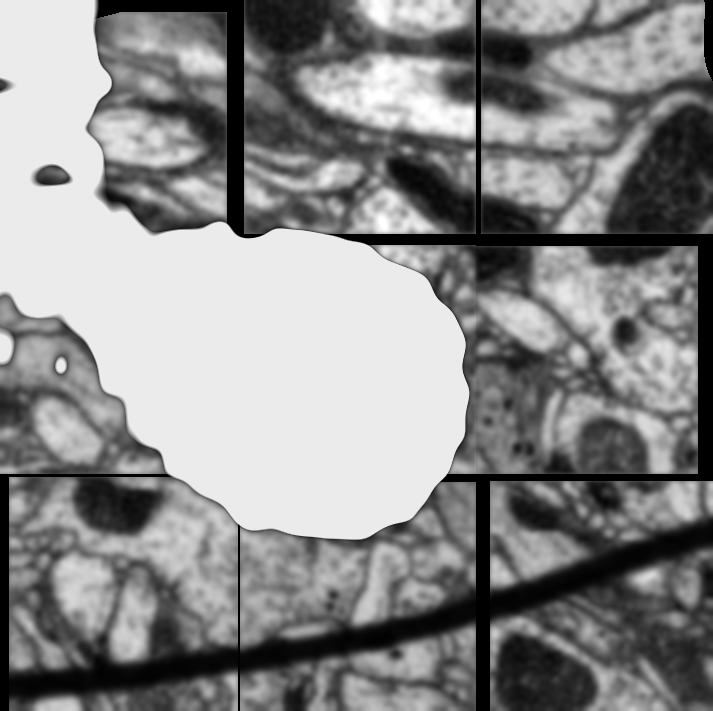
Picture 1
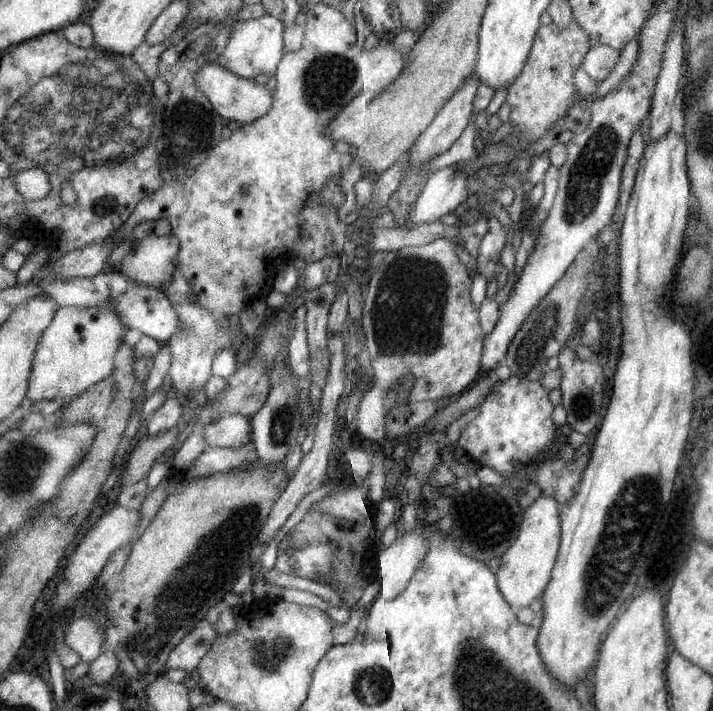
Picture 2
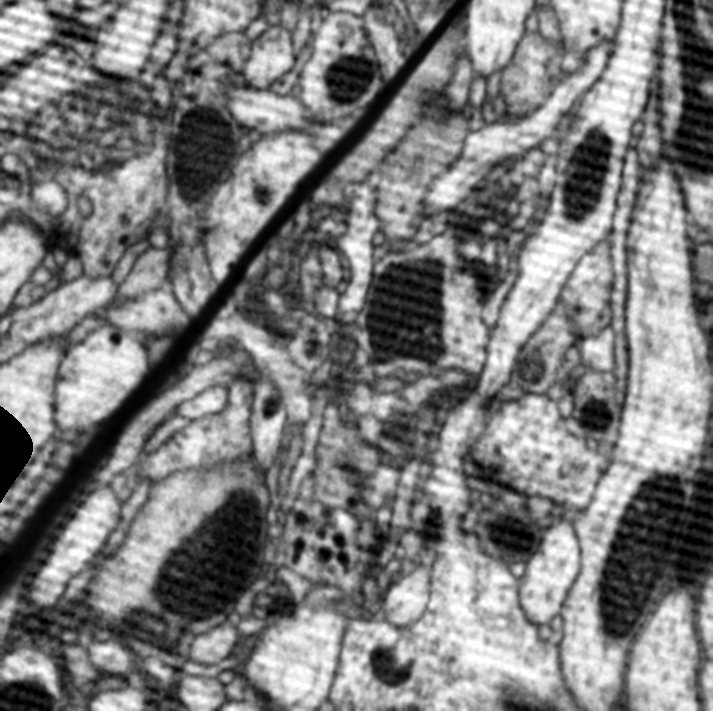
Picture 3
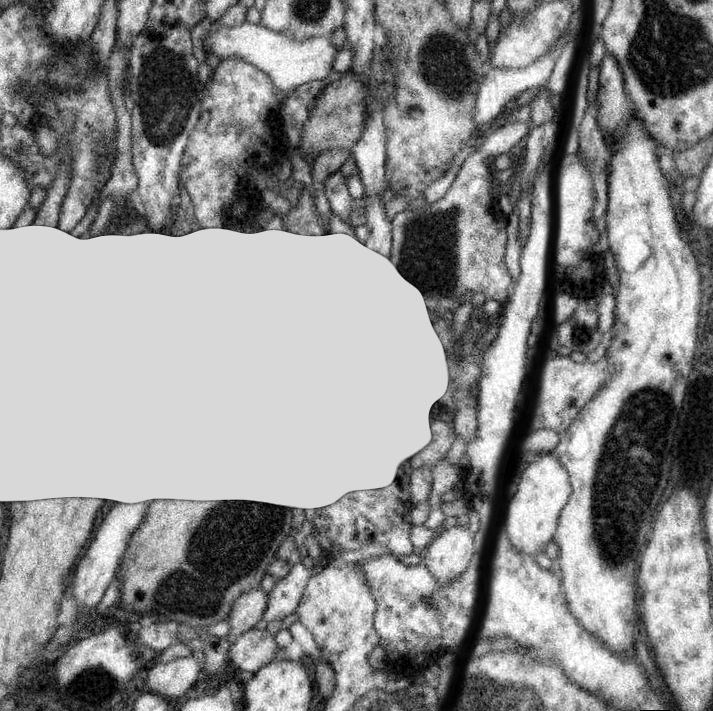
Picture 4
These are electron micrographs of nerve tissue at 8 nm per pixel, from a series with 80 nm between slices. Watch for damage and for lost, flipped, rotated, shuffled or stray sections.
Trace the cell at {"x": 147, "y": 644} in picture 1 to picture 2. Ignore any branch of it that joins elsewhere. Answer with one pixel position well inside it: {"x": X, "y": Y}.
{"x": 235, "y": 99}

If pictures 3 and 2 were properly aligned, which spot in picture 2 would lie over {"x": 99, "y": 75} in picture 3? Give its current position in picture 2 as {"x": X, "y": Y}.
{"x": 92, "y": 63}

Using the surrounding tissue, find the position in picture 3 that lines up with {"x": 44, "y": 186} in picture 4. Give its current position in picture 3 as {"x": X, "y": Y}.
{"x": 73, "y": 235}

